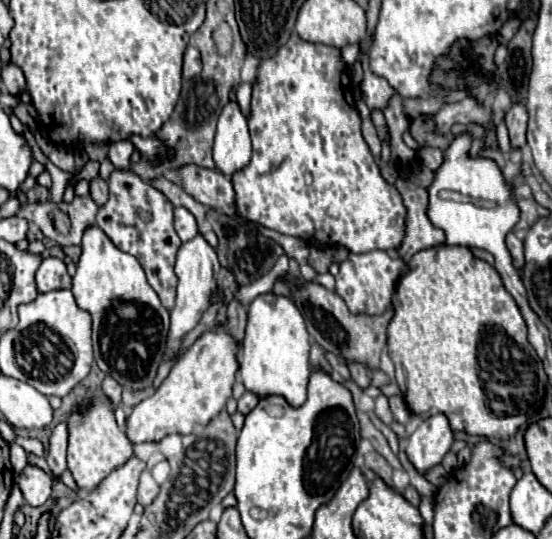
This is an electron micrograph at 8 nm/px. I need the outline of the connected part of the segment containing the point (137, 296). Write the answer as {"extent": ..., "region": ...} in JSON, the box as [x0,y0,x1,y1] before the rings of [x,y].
{"extent":[72,225,170,391],"region":[[[90,225],[82,235],[82,253],[76,263],[76,275],[72,277],[72,293],[76,303],[92,315],[92,345],[94,345],[94,361],[106,373],[110,373],[120,385],[132,391],[142,391],[152,385],[156,377],[156,369],[164,361],[166,339],[170,329],[170,315],[162,307],[156,291],[146,281],[144,269],[138,259],[130,253],[118,249],[98,225]]]}

